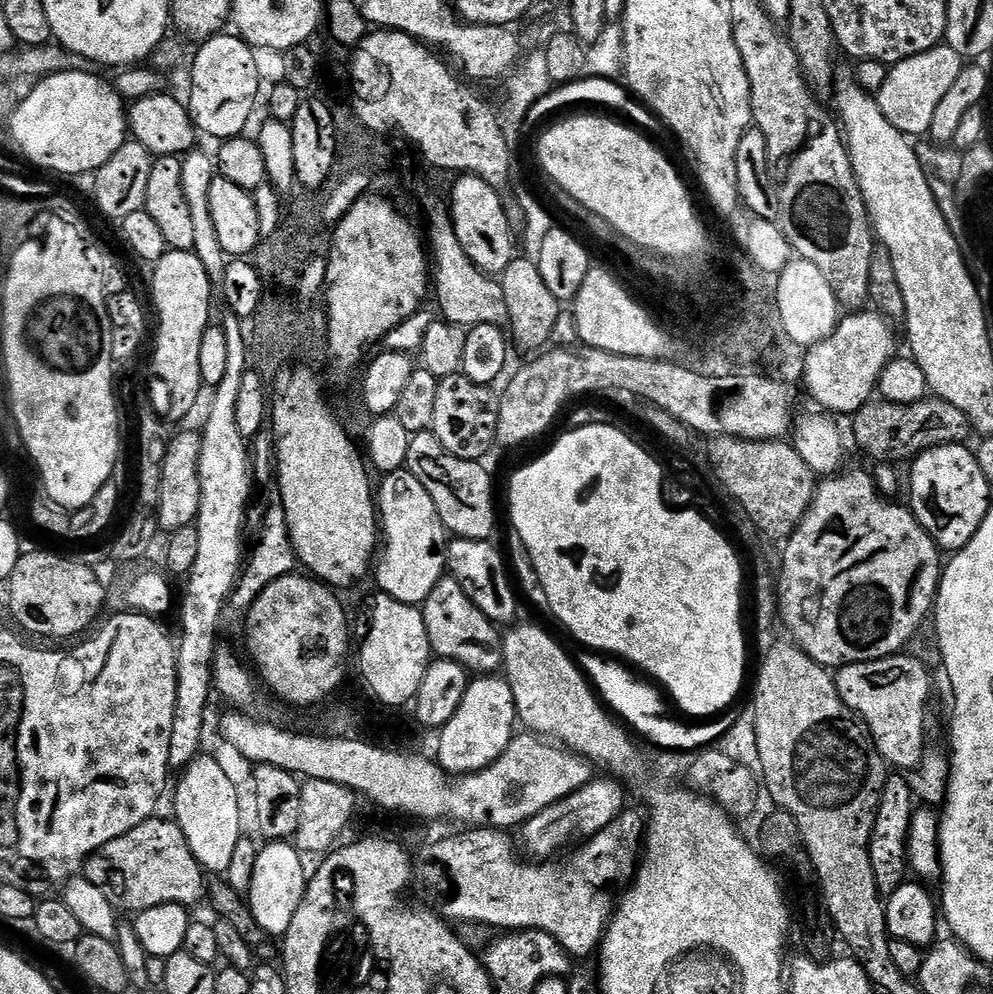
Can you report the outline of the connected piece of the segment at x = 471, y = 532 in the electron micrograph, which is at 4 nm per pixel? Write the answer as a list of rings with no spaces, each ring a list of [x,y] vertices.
[[[430,430],[415,433],[407,441],[407,471],[412,472],[414,478],[426,486],[430,498],[434,498],[434,506],[438,506],[445,529],[460,538],[487,541],[496,524],[496,508],[492,505],[492,476],[482,465],[475,460],[463,460],[450,454]]]

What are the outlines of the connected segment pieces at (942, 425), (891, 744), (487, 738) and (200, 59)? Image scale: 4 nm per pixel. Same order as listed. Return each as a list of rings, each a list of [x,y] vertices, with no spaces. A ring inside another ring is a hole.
[[[925,398],[919,404],[889,404],[887,402],[869,402],[855,413],[854,419],[851,421],[852,432],[856,435],[856,444],[868,456],[873,456],[876,462],[894,462],[894,452],[906,450],[912,442],[920,442],[922,452],[924,452],[924,442],[930,442],[932,447],[932,438],[936,438],[939,444],[962,444],[969,438],[970,425],[968,416],[962,414],[962,410],[958,410],[958,406],[950,406],[950,402],[938,400],[935,398]]]
[[[897,654],[861,664],[845,664],[834,672],[842,702],[846,702],[848,709],[860,717],[885,765],[896,770],[920,767],[926,749],[924,739],[928,736],[928,695],[932,692],[932,680],[928,677],[927,666],[908,655]]]
[[[496,674],[477,675],[469,683],[466,694],[462,694],[462,702],[458,706],[454,718],[450,718],[450,722],[446,722],[446,726],[439,729],[440,745],[437,746],[434,756],[445,772],[449,774],[481,772],[482,769],[493,764],[504,753],[506,746],[510,746],[513,736],[517,735],[518,717],[514,694],[510,690],[507,679],[500,677],[499,680],[498,677],[499,675]]]
[[[235,34],[212,36],[196,50],[196,57],[192,60],[192,89],[188,92],[188,104],[186,100],[193,125],[199,131],[201,128],[206,135],[213,136],[216,142],[239,137],[252,116],[252,107],[260,92],[257,53]]]

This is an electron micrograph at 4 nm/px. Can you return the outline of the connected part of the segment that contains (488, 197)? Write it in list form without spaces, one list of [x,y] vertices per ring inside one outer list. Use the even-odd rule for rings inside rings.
[[[460,174],[455,177],[456,185],[452,188],[450,211],[452,224],[458,234],[458,242],[462,242],[462,250],[475,264],[489,276],[499,277],[506,266],[514,259],[512,252],[512,236],[514,229],[507,222],[508,215],[502,203],[502,196],[497,189],[477,176]],[[496,220],[500,220],[496,224]]]

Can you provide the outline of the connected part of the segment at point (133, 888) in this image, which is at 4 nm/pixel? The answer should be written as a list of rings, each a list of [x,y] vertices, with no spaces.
[[[172,818],[143,820],[134,830],[122,834],[122,838],[106,842],[106,846],[88,857],[82,876],[98,886],[121,913],[139,914],[163,904],[193,906],[206,896],[206,873]]]

